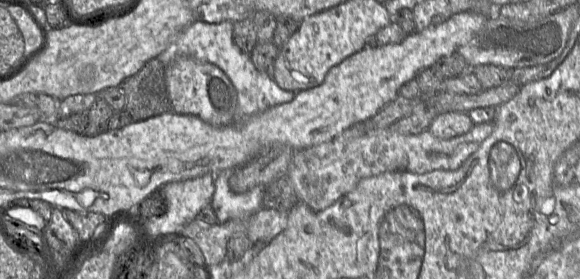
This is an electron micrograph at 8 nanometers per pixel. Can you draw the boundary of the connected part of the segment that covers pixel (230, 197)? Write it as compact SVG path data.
M227 168L215 175L215 191L210 206L216 214L218 223L229 220L247 220L263 207L265 186L255 186L241 194L236 194L230 189L229 179L235 169Z

